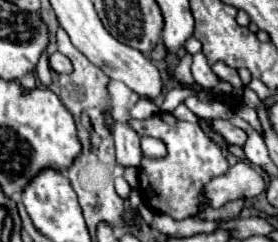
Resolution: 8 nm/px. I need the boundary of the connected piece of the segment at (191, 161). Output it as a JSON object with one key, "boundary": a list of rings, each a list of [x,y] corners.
{"boundary":[[[157,112],[147,120],[129,120],[129,124],[141,134],[141,136],[153,136],[167,144],[167,158],[161,160],[141,160],[139,166],[139,190],[143,200],[155,208],[157,212],[169,214],[175,220],[183,220],[187,216],[199,216],[203,220],[221,220],[227,216],[239,214],[243,208],[243,200],[235,200],[225,204],[219,210],[207,208],[199,210],[199,202],[203,200],[203,186],[219,174],[227,172],[227,158],[223,156],[221,148],[207,136],[207,132],[199,124],[189,124],[177,120],[173,114]]]}

